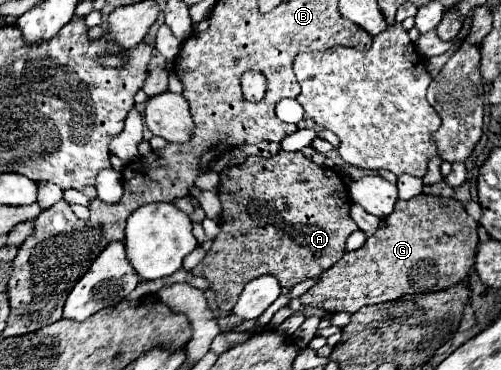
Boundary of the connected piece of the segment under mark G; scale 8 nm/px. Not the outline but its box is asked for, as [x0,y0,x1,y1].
[301,194,479,314]

